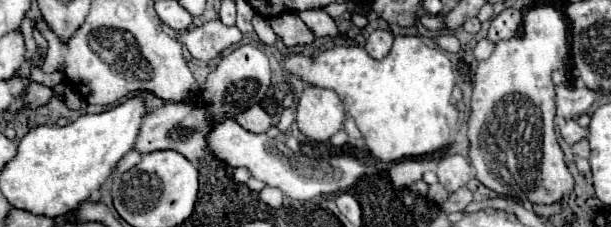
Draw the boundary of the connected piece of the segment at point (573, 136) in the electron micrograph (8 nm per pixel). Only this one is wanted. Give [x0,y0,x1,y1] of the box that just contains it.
[561,120,587,146]

